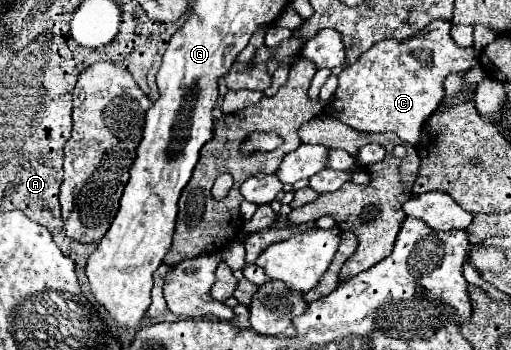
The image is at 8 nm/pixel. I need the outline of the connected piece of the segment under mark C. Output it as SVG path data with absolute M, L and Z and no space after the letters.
M434 19L418 35L404 40L385 39L370 47L360 59L338 75L338 91L330 103L330 115L356 131L392 131L402 141L418 143L422 123L442 103L442 81L450 71L472 69L476 51L460 49L450 37L450 21Z

